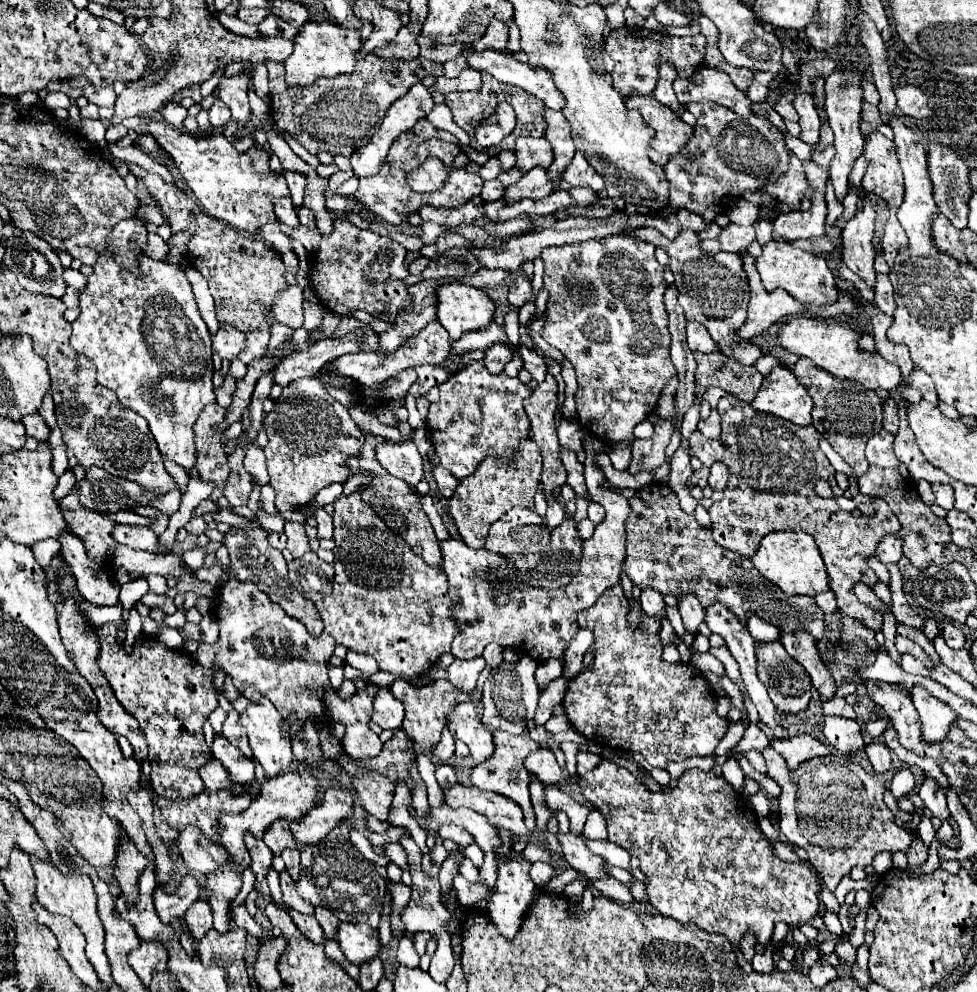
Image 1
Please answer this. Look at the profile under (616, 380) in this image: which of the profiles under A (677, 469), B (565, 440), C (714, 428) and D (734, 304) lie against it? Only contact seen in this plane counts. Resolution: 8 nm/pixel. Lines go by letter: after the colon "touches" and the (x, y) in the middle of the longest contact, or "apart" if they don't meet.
A: apart
B: touches (583, 428)
C: apart
D: touches (642, 239)

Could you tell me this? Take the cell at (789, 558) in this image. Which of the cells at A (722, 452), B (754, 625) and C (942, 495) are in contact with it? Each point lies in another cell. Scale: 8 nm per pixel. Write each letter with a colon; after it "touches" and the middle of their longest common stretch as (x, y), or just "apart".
A: touches (810, 536)
B: apart
C: apart

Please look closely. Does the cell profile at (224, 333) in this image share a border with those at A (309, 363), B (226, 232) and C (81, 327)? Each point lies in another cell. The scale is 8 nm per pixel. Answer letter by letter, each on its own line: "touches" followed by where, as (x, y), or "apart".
A: apart
B: touches (240, 332)
C: touches (211, 343)

